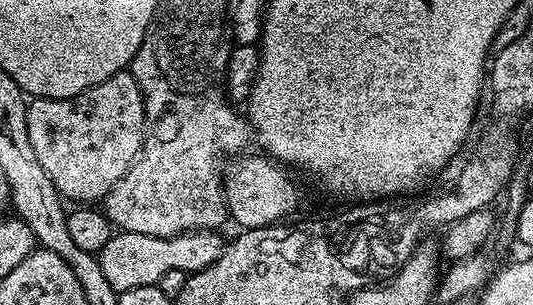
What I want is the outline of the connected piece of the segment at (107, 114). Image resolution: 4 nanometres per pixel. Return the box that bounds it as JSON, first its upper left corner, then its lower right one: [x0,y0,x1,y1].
[27,71,145,203]

